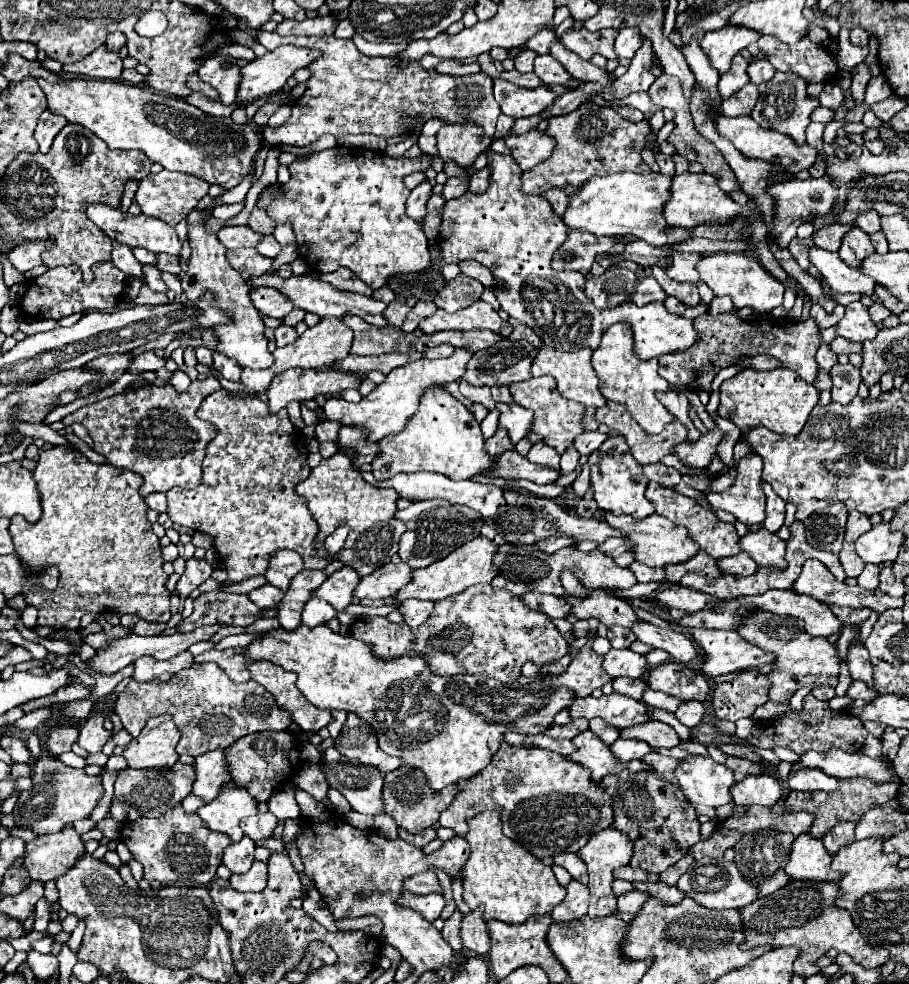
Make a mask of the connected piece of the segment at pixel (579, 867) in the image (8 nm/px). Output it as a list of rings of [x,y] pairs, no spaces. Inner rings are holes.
[[[561,852],[559,856],[553,856],[553,864],[563,866],[573,876],[573,880],[579,880],[579,882],[587,884],[587,866],[585,866],[585,862],[577,854]]]

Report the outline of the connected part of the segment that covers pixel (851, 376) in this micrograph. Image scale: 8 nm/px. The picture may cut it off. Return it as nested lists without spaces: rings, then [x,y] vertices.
[[[835,364],[835,368],[831,368],[829,374],[833,380],[833,388],[831,388],[833,402],[849,404],[855,398],[857,388],[861,384],[859,368],[853,364]]]

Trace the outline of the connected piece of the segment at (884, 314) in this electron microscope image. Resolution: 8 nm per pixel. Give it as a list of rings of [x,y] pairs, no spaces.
[[[875,302],[869,309],[869,314],[872,320],[877,323],[882,323],[886,318],[888,318],[891,312],[883,305]]]

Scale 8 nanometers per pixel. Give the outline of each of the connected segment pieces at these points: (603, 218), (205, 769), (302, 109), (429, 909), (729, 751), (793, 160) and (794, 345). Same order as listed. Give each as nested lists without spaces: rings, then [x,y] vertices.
[[[619,172],[611,176],[593,176],[583,184],[583,188],[575,190],[569,198],[569,206],[563,214],[563,222],[569,228],[583,228],[595,236],[635,236],[649,244],[673,244],[679,242],[663,234],[667,222],[663,218],[663,204],[669,198],[669,176],[663,174],[635,174],[635,172]]]
[[[211,750],[203,756],[195,758],[195,784],[191,788],[191,794],[199,796],[205,804],[211,802],[223,784],[229,782],[227,764],[223,764],[223,750]]]
[[[259,32],[257,34],[259,42],[267,50],[275,50],[285,44],[293,46],[307,46],[315,48],[321,52],[319,60],[313,60],[307,68],[311,70],[311,78],[305,82],[307,90],[299,100],[293,102],[291,116],[285,124],[271,128],[267,126],[263,130],[263,138],[267,144],[289,144],[289,146],[307,146],[321,138],[323,134],[331,136],[343,136],[343,134],[375,134],[381,138],[391,138],[399,136],[403,132],[401,126],[401,116],[421,116],[423,120],[429,118],[441,118],[447,120],[447,124],[465,124],[471,122],[475,126],[481,126],[485,134],[493,140],[495,134],[495,124],[501,114],[501,108],[497,100],[493,98],[493,80],[485,74],[469,74],[469,76],[449,76],[449,74],[439,74],[435,70],[423,70],[419,62],[409,62],[405,66],[397,66],[397,58],[371,58],[365,56],[357,50],[357,46],[351,40],[339,40],[335,36],[279,36],[277,32]]]
[[[403,892],[399,904],[421,912],[423,918],[429,920],[429,922],[433,922],[441,914],[441,910],[445,908],[445,900],[443,900],[441,892],[427,894],[427,896],[417,896],[417,894],[411,894],[411,892]]]
[[[721,744],[719,748],[721,748],[721,752],[725,752],[727,756],[739,756],[739,758],[749,758],[749,760],[753,760],[753,762],[761,762],[761,758],[759,758],[753,750],[749,750],[747,746],[743,746],[743,744]]]
[[[719,116],[717,120],[717,132],[731,140],[733,146],[743,154],[749,156],[751,160],[767,160],[771,166],[775,168],[783,168],[791,174],[797,174],[803,168],[809,168],[815,162],[817,150],[811,146],[797,146],[789,136],[777,132],[777,130],[765,130],[761,128],[755,120],[751,120],[749,116],[739,116],[739,118],[727,118],[727,116]]]
[[[733,312],[719,314],[717,318],[709,314],[701,314],[693,320],[695,332],[699,340],[687,352],[669,352],[659,356],[659,374],[675,384],[685,384],[691,390],[711,390],[713,376],[729,366],[739,356],[755,356],[755,354],[767,354],[777,358],[785,368],[797,372],[805,382],[813,382],[817,378],[817,362],[815,352],[819,350],[821,330],[815,322],[815,318],[809,318],[807,322],[791,322],[787,318],[761,318],[759,320],[741,320]]]

